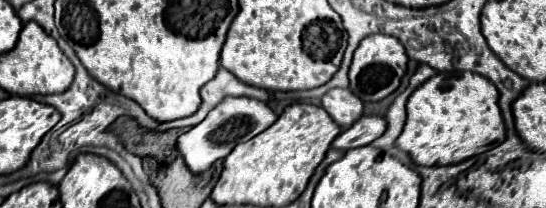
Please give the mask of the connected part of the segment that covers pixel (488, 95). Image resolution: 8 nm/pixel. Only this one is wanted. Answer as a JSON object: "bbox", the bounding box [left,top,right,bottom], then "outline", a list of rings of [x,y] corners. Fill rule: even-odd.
{"bbox":[395,73,505,165],"outline":[[[437,73],[407,99],[407,121],[395,145],[417,165],[453,165],[485,153],[505,141],[497,99],[497,87],[479,73]]]}

